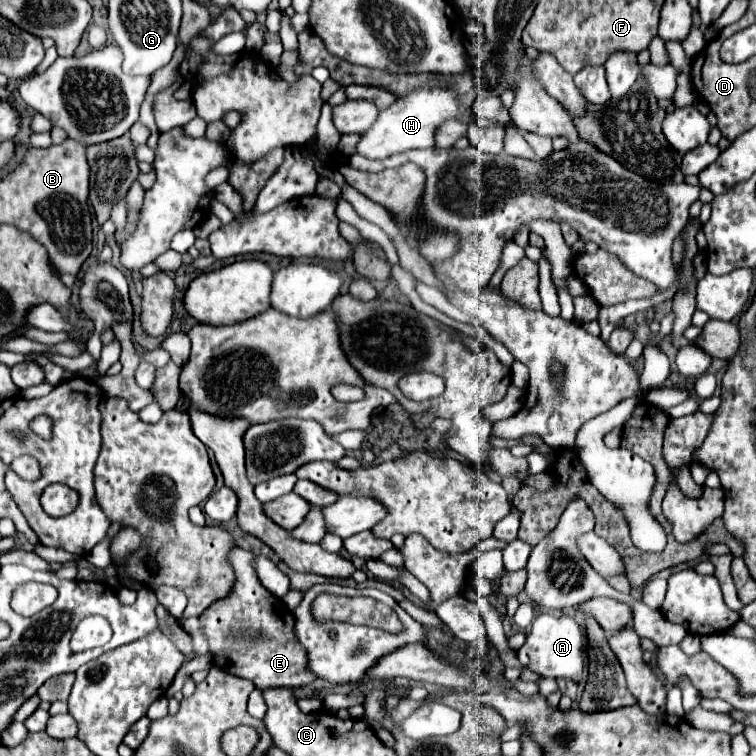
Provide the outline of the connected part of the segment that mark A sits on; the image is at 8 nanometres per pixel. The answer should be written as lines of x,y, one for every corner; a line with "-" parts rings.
542,611
532,621
532,629
526,637
526,643
518,649
518,657
524,665
528,665
530,671
539,673
541,676
568,678
578,681
584,669
584,631
582,627
568,615
554,617
552,613

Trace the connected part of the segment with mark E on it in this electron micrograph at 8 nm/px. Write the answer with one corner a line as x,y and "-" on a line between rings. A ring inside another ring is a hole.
240,547
228,553
228,563
234,569
236,581
228,593
228,597
214,601
202,615
200,621
204,625
204,633
210,643
210,657
212,663
228,669
228,673
250,679
256,689
264,691
270,687
304,687
312,683
316,677
308,673
306,667
306,653
296,645
294,635
294,615
282,599
276,599
272,593
260,585
256,571
252,569
252,553
-
234,625
246,625
254,631
260,631
260,641
252,649
244,649
244,645
236,645
236,641
228,641
228,635
234,631

